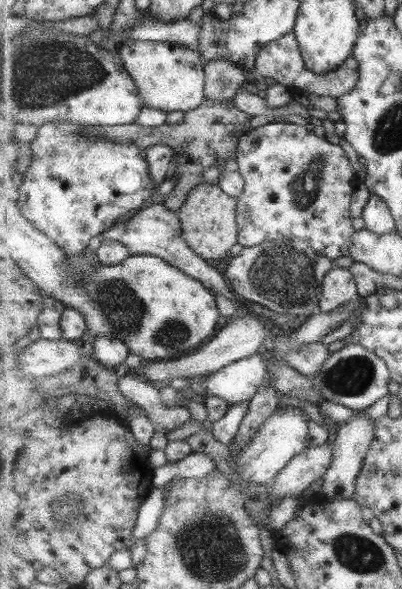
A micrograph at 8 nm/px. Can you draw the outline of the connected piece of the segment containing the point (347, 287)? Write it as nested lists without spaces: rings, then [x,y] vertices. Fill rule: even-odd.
[[[335,267],[324,279],[319,306],[321,312],[330,314],[332,311],[338,310],[338,307],[345,306],[346,303],[360,299],[357,280],[350,269]]]

